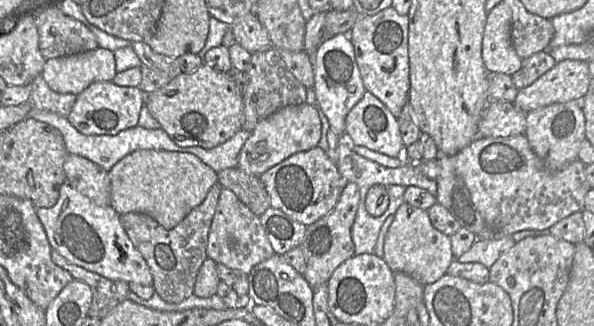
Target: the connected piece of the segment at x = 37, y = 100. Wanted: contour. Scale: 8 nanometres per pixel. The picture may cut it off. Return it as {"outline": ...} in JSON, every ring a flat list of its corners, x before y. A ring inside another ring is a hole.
{"outline":[[38,75,30,84,30,103,32,107,67,117,71,112,77,95,57,93,49,88,43,77]]}

